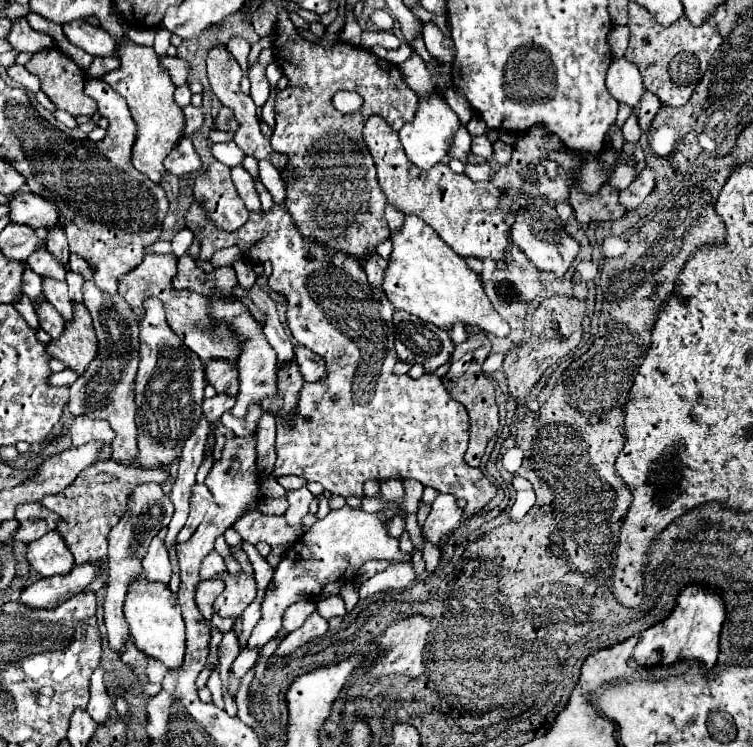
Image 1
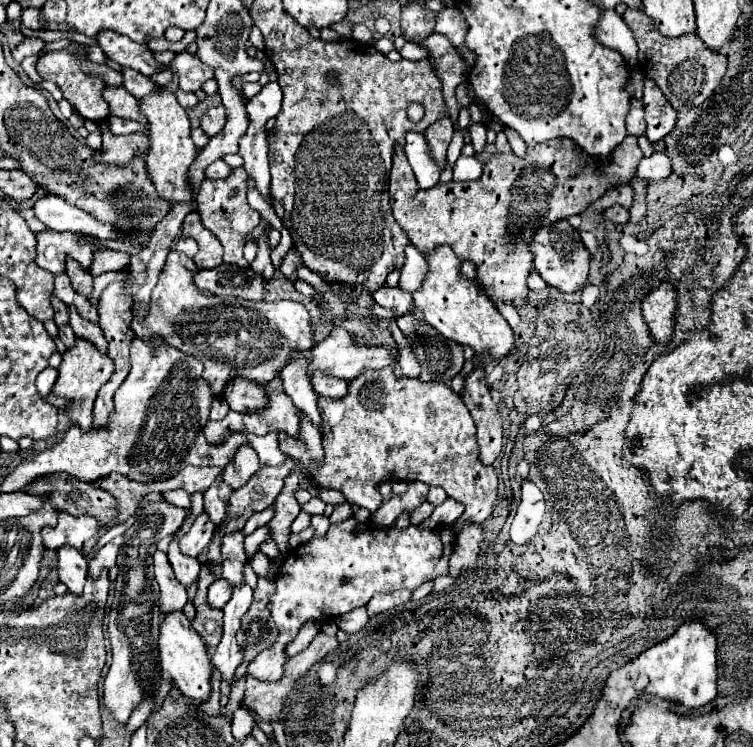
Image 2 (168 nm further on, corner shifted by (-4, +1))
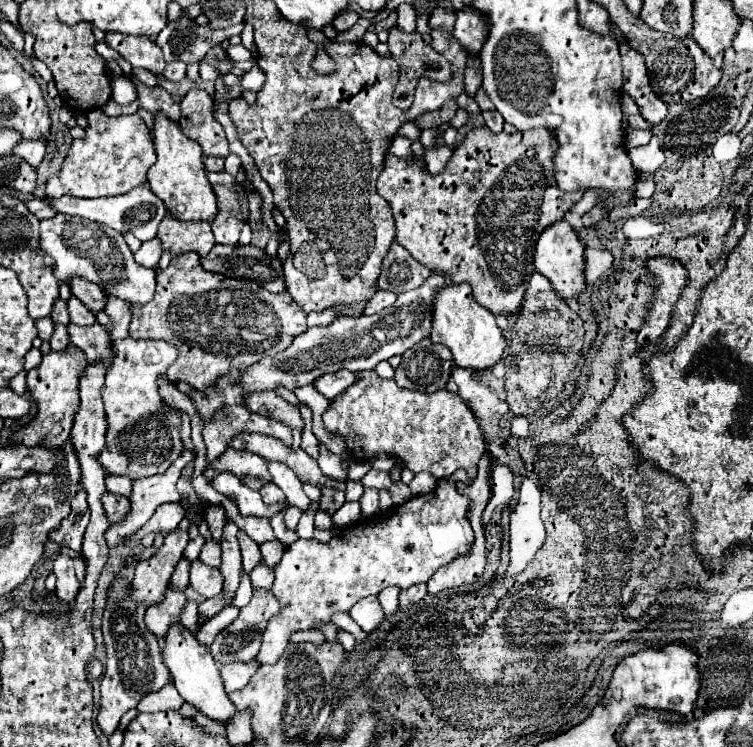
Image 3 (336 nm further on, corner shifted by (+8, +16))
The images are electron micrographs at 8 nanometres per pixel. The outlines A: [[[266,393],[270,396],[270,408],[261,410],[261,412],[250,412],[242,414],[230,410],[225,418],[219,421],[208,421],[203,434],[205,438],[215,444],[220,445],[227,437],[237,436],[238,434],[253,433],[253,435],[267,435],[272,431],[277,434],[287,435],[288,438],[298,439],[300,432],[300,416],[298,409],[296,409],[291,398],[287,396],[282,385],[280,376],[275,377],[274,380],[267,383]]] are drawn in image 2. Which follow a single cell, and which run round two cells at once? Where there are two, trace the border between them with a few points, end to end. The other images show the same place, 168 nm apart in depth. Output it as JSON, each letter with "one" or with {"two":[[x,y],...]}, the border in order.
{"A":"one"}

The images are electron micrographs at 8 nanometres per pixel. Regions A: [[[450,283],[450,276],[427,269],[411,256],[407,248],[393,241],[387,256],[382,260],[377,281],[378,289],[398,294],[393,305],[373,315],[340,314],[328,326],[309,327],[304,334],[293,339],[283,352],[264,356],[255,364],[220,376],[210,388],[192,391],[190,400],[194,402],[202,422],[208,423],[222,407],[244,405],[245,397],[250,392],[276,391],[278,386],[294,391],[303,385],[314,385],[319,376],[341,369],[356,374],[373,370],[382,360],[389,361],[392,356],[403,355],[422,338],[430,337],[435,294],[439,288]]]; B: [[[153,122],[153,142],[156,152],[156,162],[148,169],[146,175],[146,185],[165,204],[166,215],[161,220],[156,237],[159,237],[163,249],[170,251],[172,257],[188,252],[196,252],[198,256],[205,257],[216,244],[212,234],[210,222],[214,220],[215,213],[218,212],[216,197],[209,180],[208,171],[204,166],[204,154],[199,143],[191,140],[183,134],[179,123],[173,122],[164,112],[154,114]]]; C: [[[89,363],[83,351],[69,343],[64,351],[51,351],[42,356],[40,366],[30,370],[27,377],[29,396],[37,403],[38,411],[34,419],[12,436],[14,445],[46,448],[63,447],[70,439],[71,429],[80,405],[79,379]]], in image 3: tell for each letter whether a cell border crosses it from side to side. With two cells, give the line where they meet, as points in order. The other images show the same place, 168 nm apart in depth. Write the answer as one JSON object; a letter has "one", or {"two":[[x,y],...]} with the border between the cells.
{"A":{"two":[[432,271],[417,287],[398,294]]},"B":{"two":[[166,211],[180,219],[203,220],[209,223]]},"C":"one"}

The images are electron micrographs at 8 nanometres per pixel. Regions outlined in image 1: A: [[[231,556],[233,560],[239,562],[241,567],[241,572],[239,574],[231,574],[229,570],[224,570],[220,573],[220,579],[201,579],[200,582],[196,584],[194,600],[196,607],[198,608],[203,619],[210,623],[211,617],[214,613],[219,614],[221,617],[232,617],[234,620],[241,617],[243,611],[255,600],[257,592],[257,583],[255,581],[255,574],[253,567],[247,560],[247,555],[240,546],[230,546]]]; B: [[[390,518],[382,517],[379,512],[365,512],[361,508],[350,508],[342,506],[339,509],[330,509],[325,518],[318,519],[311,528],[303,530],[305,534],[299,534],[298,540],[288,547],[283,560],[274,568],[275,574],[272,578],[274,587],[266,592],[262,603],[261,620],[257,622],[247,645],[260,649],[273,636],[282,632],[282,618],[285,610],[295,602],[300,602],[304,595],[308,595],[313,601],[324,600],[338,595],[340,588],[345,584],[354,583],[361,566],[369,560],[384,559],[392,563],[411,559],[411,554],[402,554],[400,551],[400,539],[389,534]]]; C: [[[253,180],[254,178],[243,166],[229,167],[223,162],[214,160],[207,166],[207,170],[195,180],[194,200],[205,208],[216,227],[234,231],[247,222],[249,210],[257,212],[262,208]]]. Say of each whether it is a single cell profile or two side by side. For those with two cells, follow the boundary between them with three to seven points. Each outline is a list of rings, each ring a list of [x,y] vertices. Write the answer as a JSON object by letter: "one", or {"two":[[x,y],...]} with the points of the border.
{"A":{"two":[[221,578],[224,587],[222,592],[213,601],[212,608],[214,612]]},"B":"one","C":{"two":[[230,167],[229,172],[236,192],[249,209]]}}

